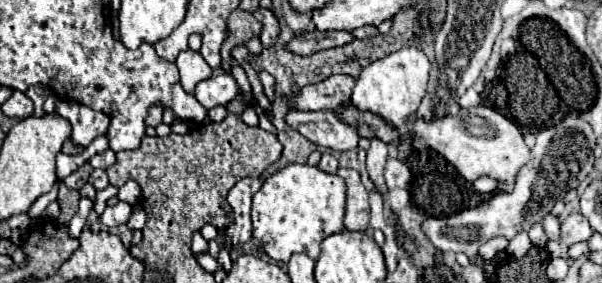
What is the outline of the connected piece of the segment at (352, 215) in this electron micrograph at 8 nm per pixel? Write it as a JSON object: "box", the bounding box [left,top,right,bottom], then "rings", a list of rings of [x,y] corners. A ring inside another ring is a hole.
{"box":[337,168,369,232],"rings":[[[339,168],[337,174],[347,184],[345,228],[363,232],[369,226],[369,200],[367,200],[367,190],[359,180],[359,172],[351,170],[351,168]]]}

